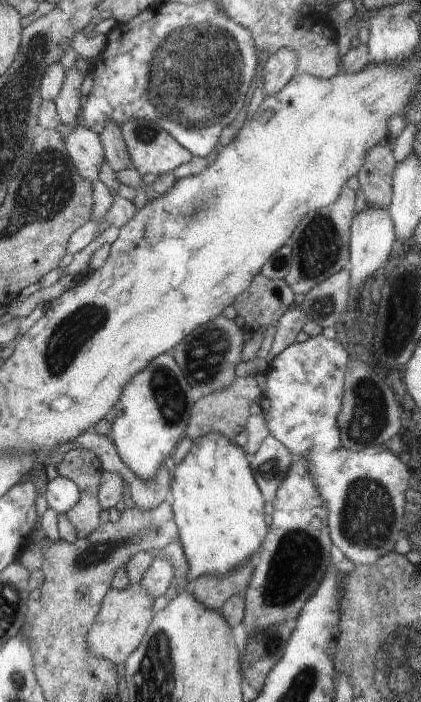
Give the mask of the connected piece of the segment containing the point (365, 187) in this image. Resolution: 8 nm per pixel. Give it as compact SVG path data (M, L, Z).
M376 145L364 158L358 171L360 187L366 196L367 206L387 208L392 200L392 174L397 162L391 148Z

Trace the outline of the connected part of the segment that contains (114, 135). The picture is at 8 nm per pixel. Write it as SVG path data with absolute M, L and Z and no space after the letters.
M108 120L99 137L104 147L105 162L115 173L124 170L124 168L132 167L130 153L128 152L120 125L112 122L112 120Z

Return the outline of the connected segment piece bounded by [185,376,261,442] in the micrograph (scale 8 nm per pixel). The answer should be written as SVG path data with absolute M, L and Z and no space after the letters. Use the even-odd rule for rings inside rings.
M255 376L235 377L234 382L230 386L226 386L224 390L212 392L208 396L202 396L192 406L192 414L188 419L185 430L185 436L190 438L192 442L216 432L226 436L228 440L234 440L242 430L244 430L250 414L250 405L256 399L259 399L261 392L258 388L258 382Z

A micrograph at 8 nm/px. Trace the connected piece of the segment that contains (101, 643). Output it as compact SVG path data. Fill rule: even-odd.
M129 584L124 590L110 589L101 602L96 622L90 626L86 634L86 646L92 654L110 660L112 664L124 665L128 657L142 640L148 626L152 622L154 598L141 584Z

